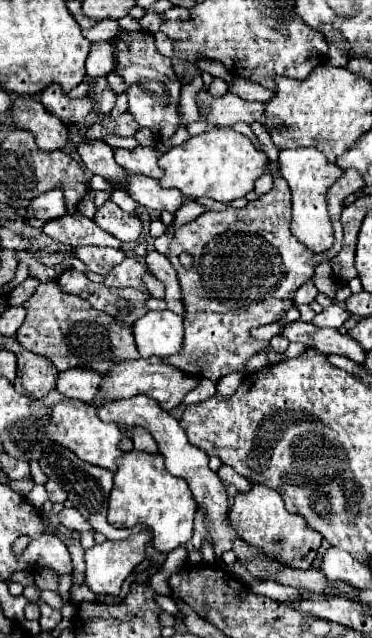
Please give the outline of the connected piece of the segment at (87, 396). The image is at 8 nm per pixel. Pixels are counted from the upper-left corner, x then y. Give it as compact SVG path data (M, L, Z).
M65 370L65 372L59 372L57 392L67 398L89 404L93 402L99 384L101 384L101 374L95 370L93 372L91 370Z

